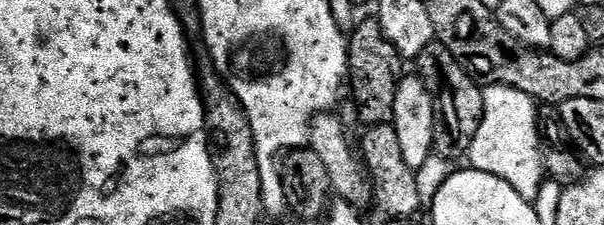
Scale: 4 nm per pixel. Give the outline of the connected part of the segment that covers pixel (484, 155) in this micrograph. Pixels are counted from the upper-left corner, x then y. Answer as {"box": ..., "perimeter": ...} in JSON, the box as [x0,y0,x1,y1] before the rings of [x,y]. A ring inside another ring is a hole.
{"box":[467,84,546,204],"perimeter":[[[489,84],[483,90],[483,120],[479,124],[479,132],[475,132],[475,140],[471,140],[467,151],[468,165],[479,172],[490,173],[502,178],[519,196],[523,196],[530,204],[536,203],[543,179],[546,177],[545,155],[543,153],[543,134],[539,129],[539,106],[527,92],[519,92],[510,86]]]}

